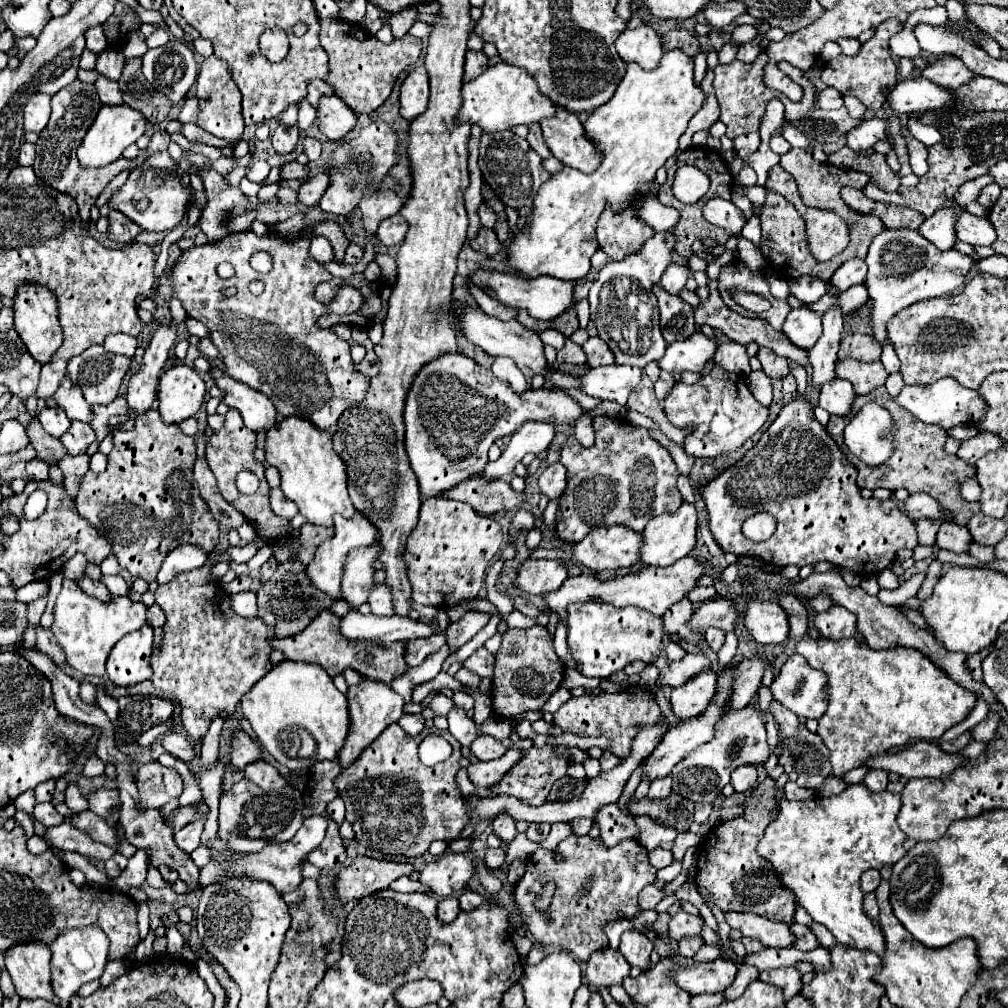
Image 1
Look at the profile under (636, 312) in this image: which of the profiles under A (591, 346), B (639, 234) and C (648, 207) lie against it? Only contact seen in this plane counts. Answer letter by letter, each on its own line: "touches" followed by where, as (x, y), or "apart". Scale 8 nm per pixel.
A: touches (608, 347)
B: touches (634, 253)
C: touches (662, 231)

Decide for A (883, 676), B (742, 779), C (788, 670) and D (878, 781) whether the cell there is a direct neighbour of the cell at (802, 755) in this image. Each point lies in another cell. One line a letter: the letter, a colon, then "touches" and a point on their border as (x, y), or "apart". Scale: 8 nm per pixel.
A: touches (828, 751)
B: apart
C: touches (786, 708)
D: apart

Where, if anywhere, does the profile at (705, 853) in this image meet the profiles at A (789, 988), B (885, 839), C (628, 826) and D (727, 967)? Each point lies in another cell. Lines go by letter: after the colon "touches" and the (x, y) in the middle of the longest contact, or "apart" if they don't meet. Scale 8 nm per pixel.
A: apart
B: touches (771, 862)
C: apart
D: apart

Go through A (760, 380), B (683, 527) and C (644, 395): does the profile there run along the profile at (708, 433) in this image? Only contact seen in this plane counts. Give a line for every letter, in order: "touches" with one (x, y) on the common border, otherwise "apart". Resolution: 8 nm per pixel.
A: touches (753, 394)
B: apart
C: touches (672, 423)

